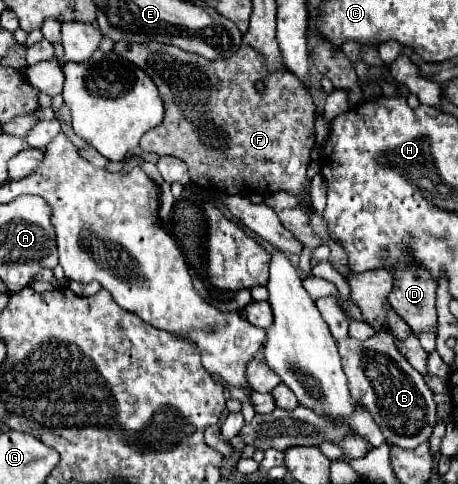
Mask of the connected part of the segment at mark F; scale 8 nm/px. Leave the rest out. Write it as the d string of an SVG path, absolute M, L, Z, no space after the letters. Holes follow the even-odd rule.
M157 41L149 43L115 43L115 51L125 57L127 61L135 63L147 75L157 83L159 95L165 103L165 119L159 127L145 133L141 139L141 149L151 151L157 155L173 155L187 163L191 181L205 189L215 189L231 195L269 195L277 191L287 191L295 195L301 203L301 207L309 215L311 229L321 237L323 245L331 249L331 263L337 271L343 271L347 267L347 253L345 249L331 239L329 229L325 225L325 219L321 213L315 211L311 205L311 195L305 195L305 189L311 187L311 181L307 179L307 167L311 161L311 151L315 145L315 133L313 133L313 119L315 119L315 105L307 89L299 83L299 79L289 71L271 71L263 69L263 55L249 45L241 45L239 51L231 59L219 59L219 61L207 61L201 55L187 53L175 45L165 45ZM263 81L267 91L257 93L255 83Z

